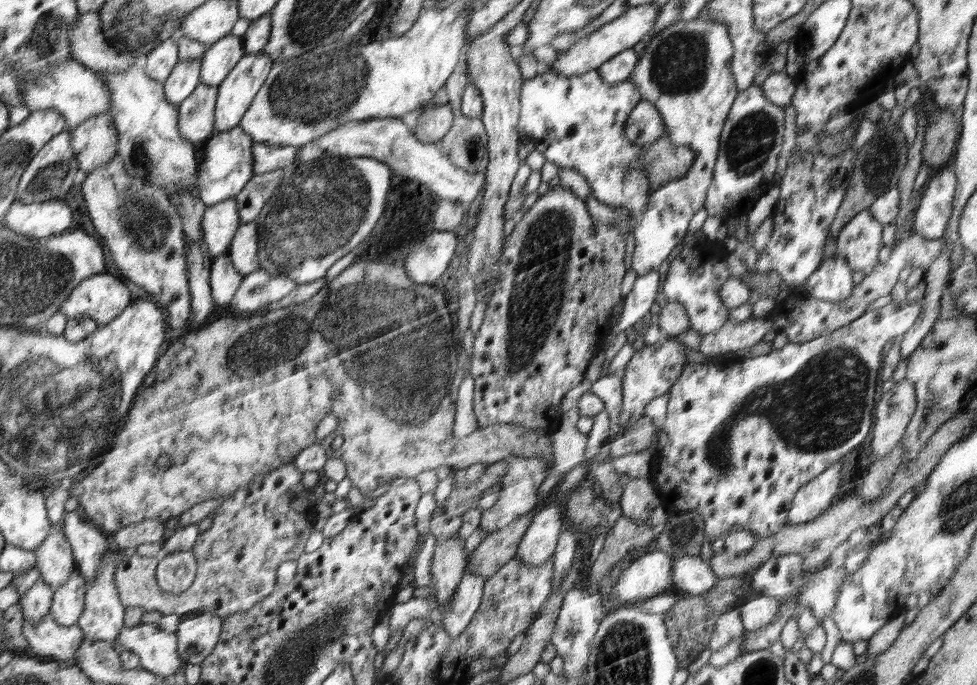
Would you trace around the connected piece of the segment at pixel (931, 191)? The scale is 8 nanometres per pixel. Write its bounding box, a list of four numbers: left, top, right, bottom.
[911,165,958,239]

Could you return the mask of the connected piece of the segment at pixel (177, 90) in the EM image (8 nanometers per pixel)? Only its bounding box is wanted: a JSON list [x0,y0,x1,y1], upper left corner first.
[163,57,202,106]

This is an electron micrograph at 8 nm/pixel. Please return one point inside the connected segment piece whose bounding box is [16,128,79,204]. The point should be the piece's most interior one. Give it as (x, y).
(49, 177)

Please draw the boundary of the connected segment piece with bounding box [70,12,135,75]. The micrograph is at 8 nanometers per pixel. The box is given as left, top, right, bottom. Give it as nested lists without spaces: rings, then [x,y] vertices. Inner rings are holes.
[[[101,13],[79,14],[70,35],[71,58],[98,74],[112,75],[126,71],[135,64],[135,58],[131,54],[119,54],[110,47],[104,39],[103,30]]]

